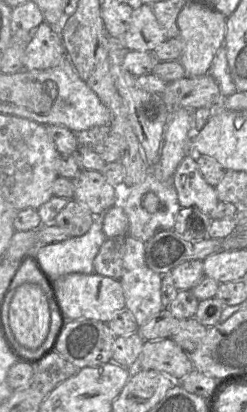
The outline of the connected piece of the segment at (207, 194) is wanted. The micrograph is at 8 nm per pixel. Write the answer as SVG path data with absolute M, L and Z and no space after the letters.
M190 152L189 154L190 155L184 157L176 168L171 182L177 191L179 204L182 208L195 207L210 216L211 211L213 211L219 203L216 189L208 184L201 175L196 162L197 154L195 154L195 152Z

